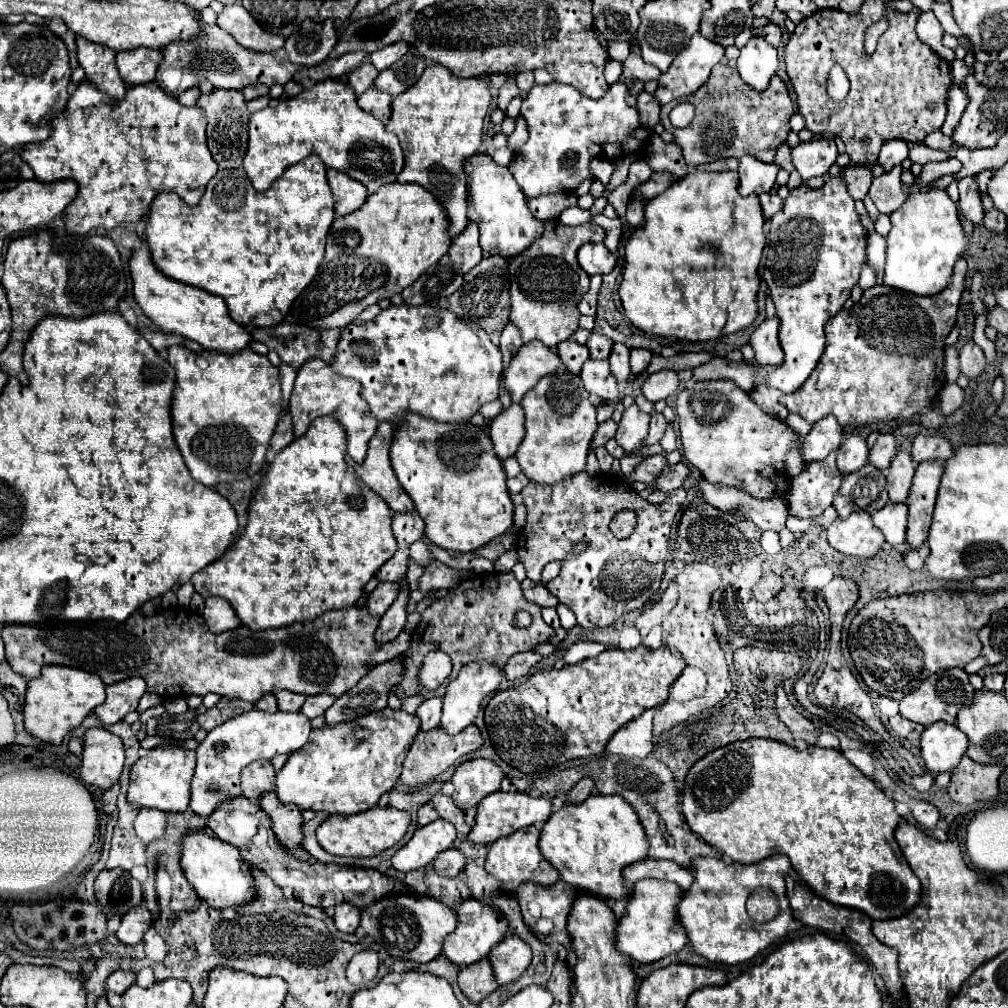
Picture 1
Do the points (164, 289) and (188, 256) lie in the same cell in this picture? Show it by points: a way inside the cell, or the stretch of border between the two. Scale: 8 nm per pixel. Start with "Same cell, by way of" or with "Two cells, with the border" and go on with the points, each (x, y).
Two cells, with the border (153, 258), (153, 263), (166, 276), (169, 276), (169, 279), (189, 284), (189, 287), (200, 288)

